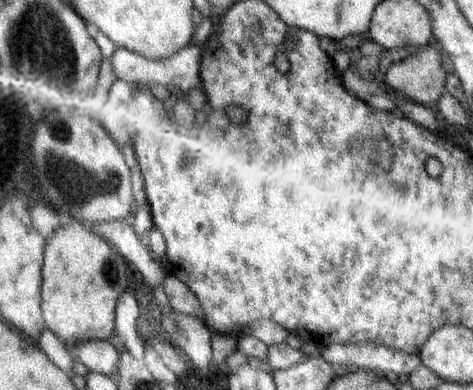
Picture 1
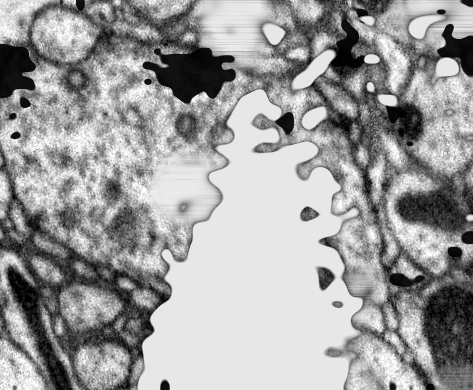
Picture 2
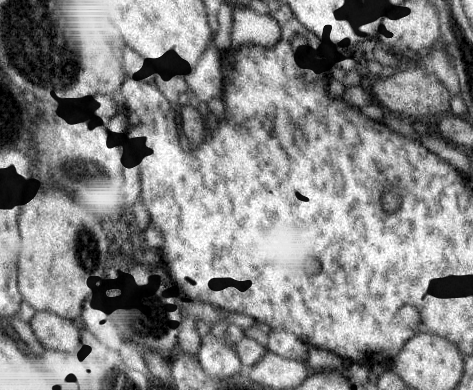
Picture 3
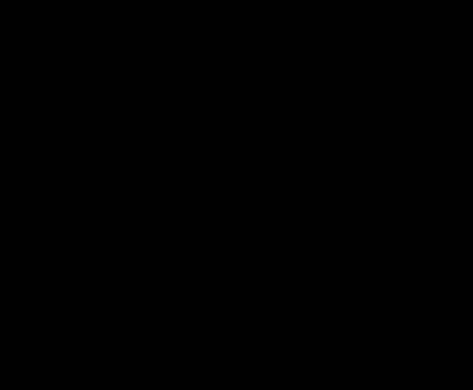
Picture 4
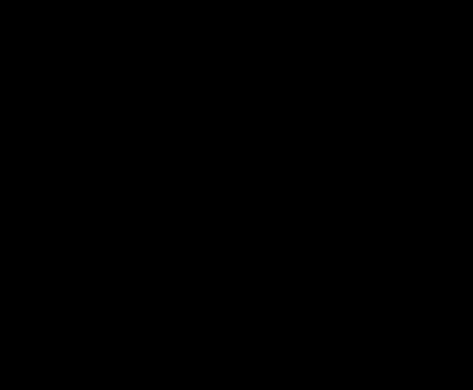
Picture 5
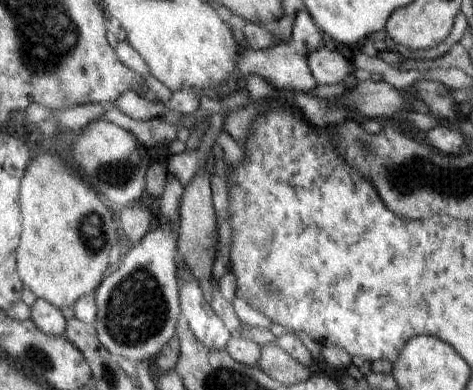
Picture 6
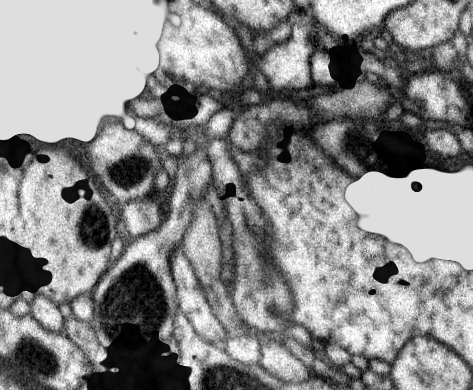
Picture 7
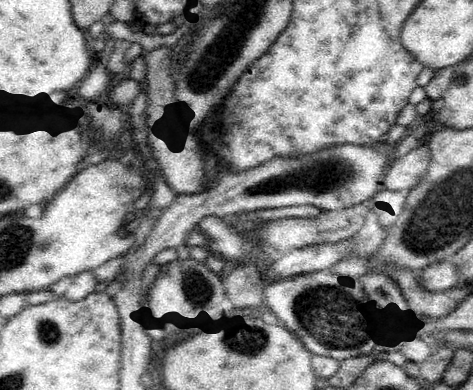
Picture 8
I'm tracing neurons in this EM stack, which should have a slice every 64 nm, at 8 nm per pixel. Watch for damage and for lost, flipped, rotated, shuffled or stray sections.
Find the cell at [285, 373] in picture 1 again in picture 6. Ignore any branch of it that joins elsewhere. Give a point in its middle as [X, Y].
[283, 367]

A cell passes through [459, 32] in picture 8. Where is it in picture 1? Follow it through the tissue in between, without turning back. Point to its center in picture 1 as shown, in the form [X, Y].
[460, 355]

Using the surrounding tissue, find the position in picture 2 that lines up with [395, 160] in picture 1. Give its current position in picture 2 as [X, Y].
[109, 227]

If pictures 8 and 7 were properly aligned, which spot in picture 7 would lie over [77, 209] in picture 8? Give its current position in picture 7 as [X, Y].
[202, 39]

